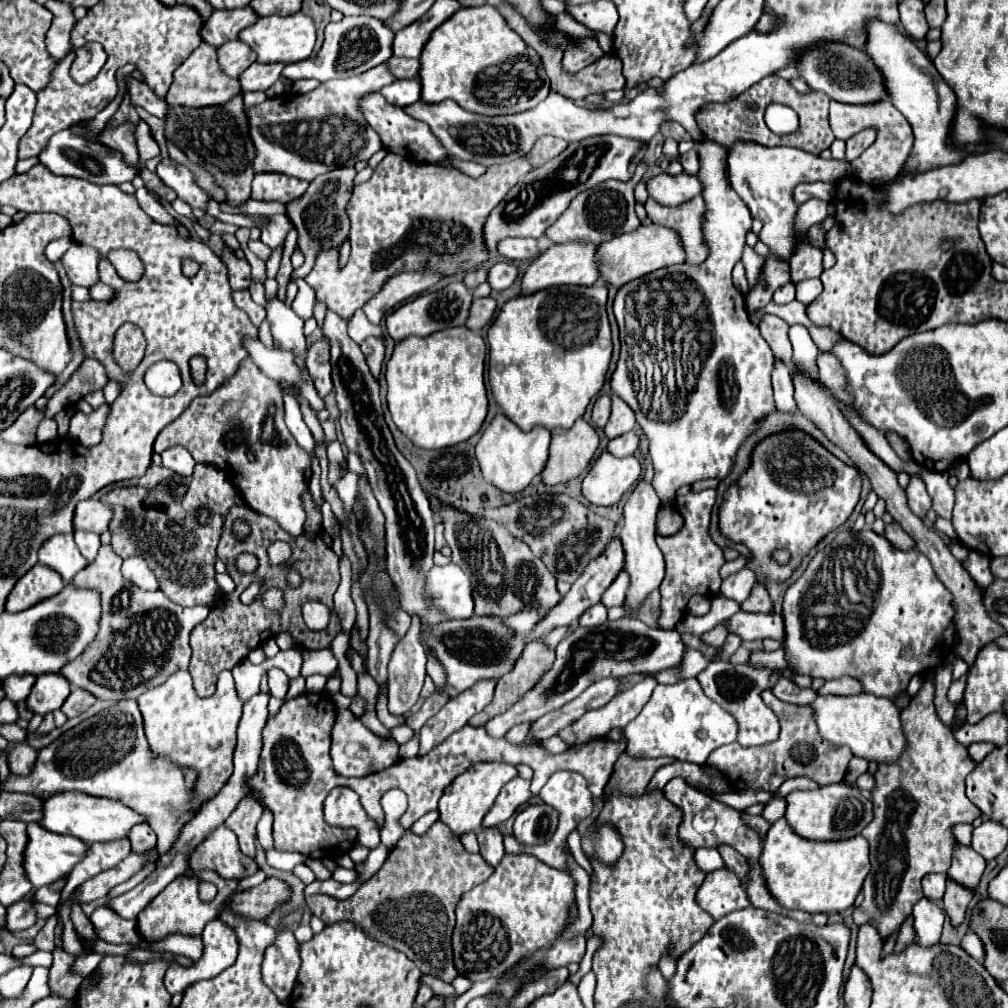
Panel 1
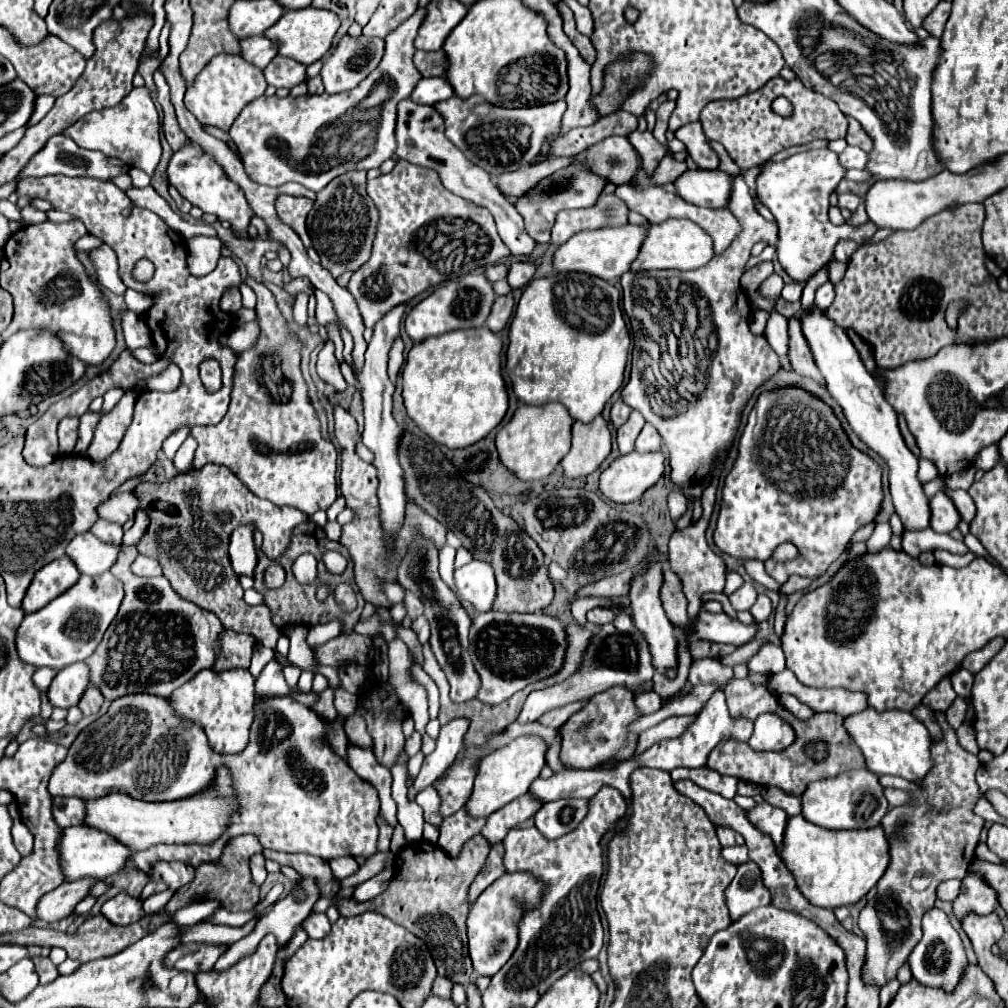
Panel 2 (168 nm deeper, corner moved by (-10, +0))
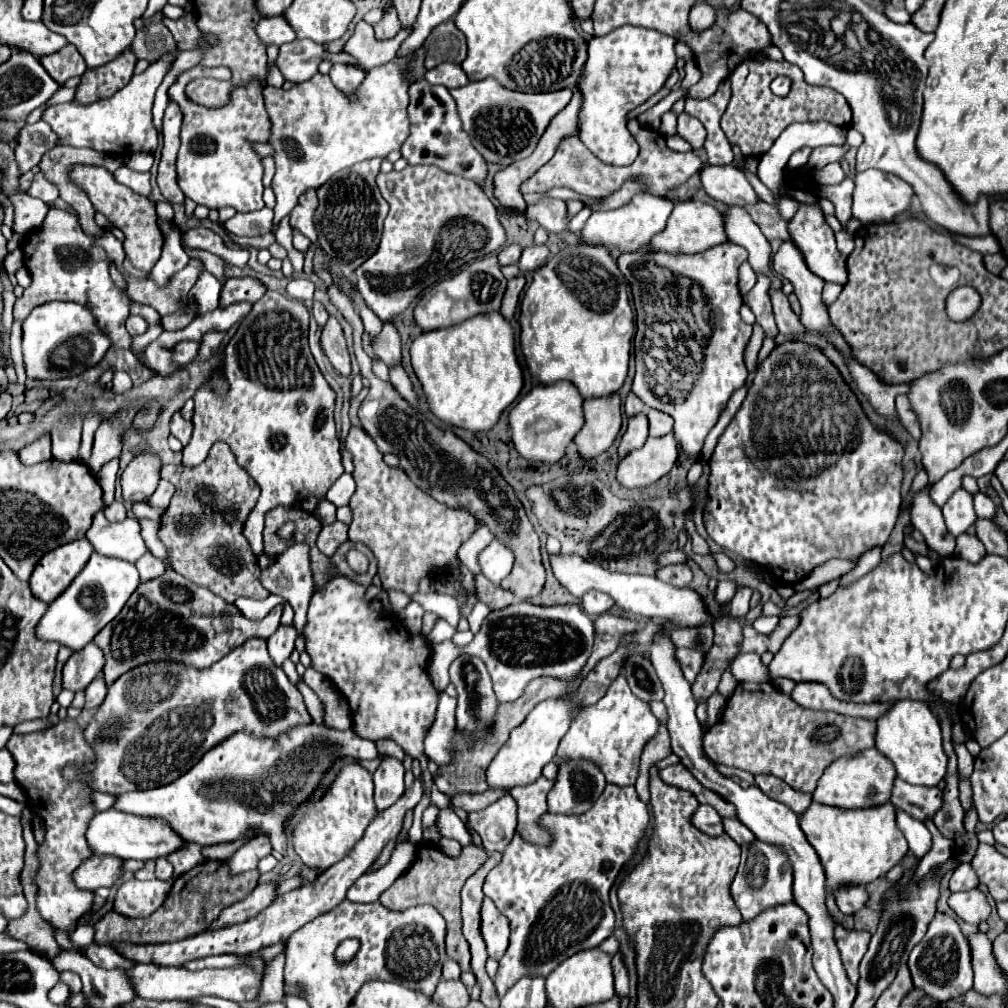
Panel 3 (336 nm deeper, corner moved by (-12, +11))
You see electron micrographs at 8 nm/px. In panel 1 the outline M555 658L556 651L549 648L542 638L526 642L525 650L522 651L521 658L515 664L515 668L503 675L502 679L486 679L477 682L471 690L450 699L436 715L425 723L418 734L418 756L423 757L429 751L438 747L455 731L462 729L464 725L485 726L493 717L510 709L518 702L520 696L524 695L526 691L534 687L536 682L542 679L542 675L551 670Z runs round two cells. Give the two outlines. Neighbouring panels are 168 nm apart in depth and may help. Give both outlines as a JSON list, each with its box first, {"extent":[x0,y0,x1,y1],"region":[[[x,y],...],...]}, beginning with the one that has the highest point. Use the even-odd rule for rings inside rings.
[{"extent":[468,638,556,726],"region":[[[542,638],[526,642],[525,650],[522,651],[521,658],[515,664],[515,668],[506,675],[503,675],[502,679],[496,680],[491,703],[485,706],[480,713],[473,715],[473,717],[469,719],[468,725],[485,726],[493,717],[510,709],[511,706],[518,702],[520,696],[524,695],[526,691],[534,687],[536,682],[542,679],[542,675],[545,675],[545,673],[551,670],[555,658],[556,651],[549,648]]]},{"extent":[418,679,496,757],"region":[[[486,679],[477,682],[471,690],[450,699],[439,712],[421,728],[418,756],[423,757],[440,743],[447,740],[455,731],[468,725],[469,719],[480,713],[492,701],[496,680]]]}]

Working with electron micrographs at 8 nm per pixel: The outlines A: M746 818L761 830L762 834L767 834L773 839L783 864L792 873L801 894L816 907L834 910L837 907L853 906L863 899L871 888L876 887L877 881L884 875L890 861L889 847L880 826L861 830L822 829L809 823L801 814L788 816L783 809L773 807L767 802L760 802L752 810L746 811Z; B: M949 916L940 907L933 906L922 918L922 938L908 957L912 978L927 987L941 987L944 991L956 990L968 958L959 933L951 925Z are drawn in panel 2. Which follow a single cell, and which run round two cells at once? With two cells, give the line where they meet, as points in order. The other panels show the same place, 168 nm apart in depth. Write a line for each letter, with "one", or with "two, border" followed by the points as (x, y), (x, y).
A: two, border (788, 816), (783, 833), (780, 850)
B: one

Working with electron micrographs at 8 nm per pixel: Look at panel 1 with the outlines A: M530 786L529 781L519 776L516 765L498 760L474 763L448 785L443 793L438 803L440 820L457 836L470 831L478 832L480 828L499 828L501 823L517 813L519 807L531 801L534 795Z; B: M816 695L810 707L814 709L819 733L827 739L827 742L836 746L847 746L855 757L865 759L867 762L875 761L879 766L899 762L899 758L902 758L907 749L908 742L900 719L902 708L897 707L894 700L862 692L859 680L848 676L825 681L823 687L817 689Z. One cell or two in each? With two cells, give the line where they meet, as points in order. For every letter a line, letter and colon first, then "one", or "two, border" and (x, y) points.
A: two, border (518, 776), (515, 776), (501, 788), (494, 802), (482, 818), (482, 827)
B: two, border (862, 692), (846, 696), (834, 694), (817, 695)

